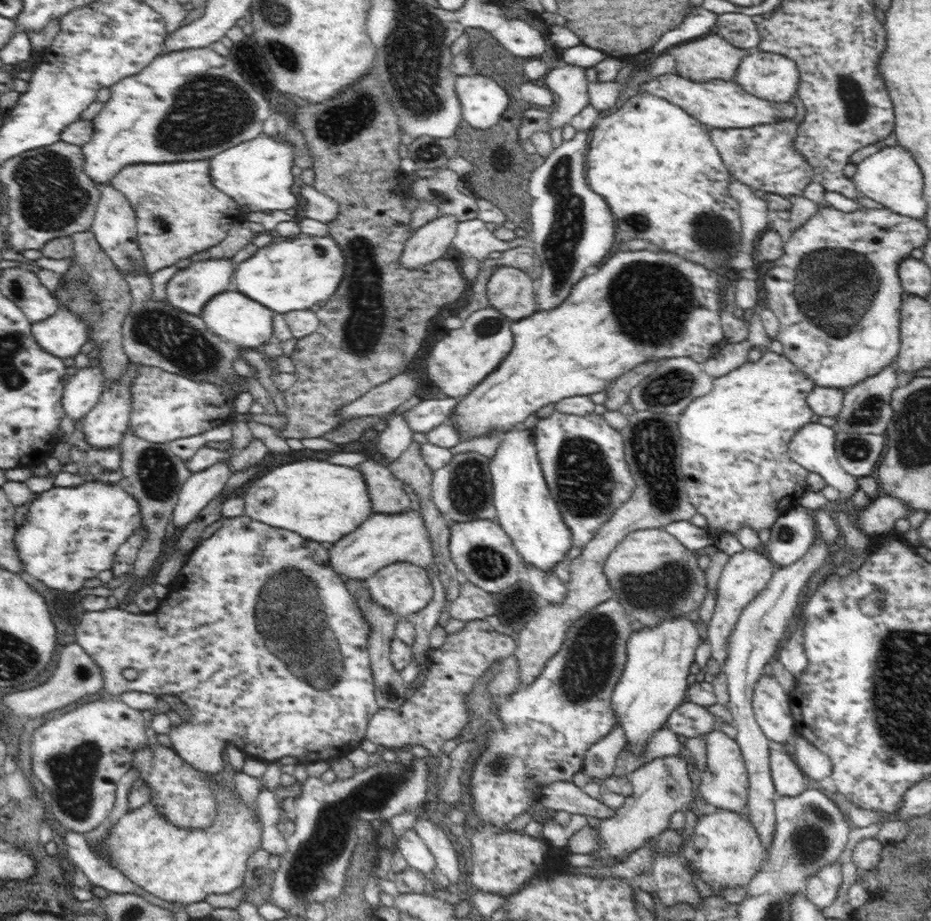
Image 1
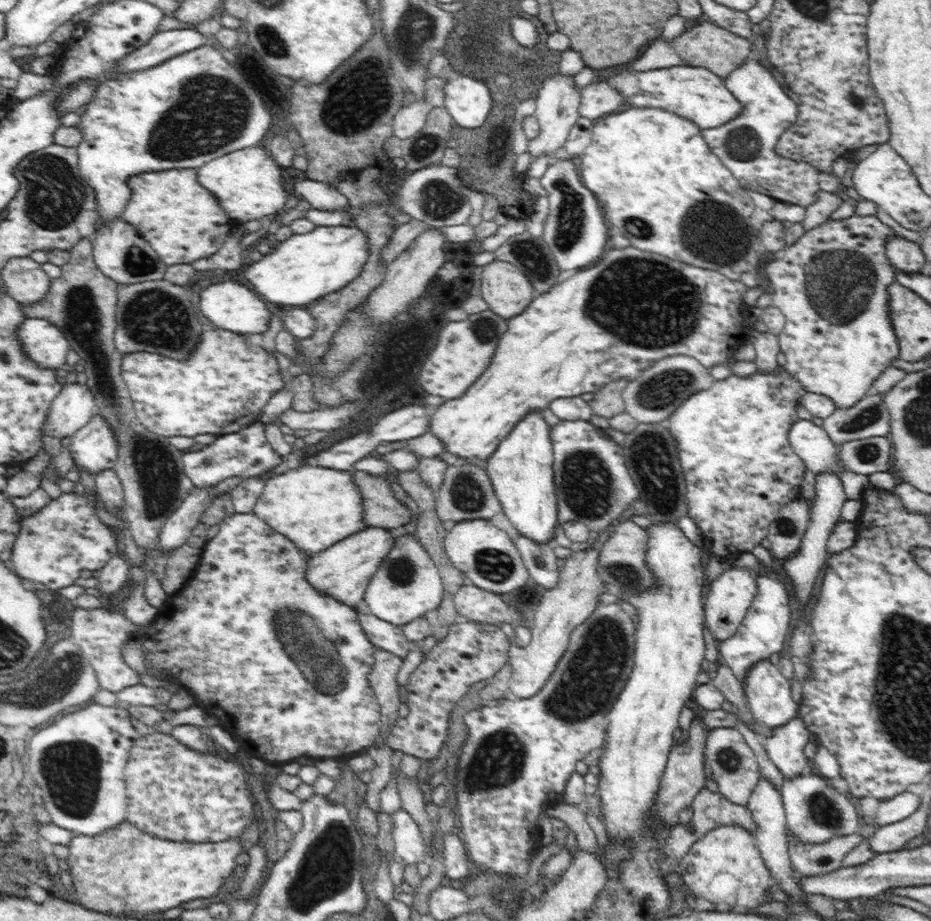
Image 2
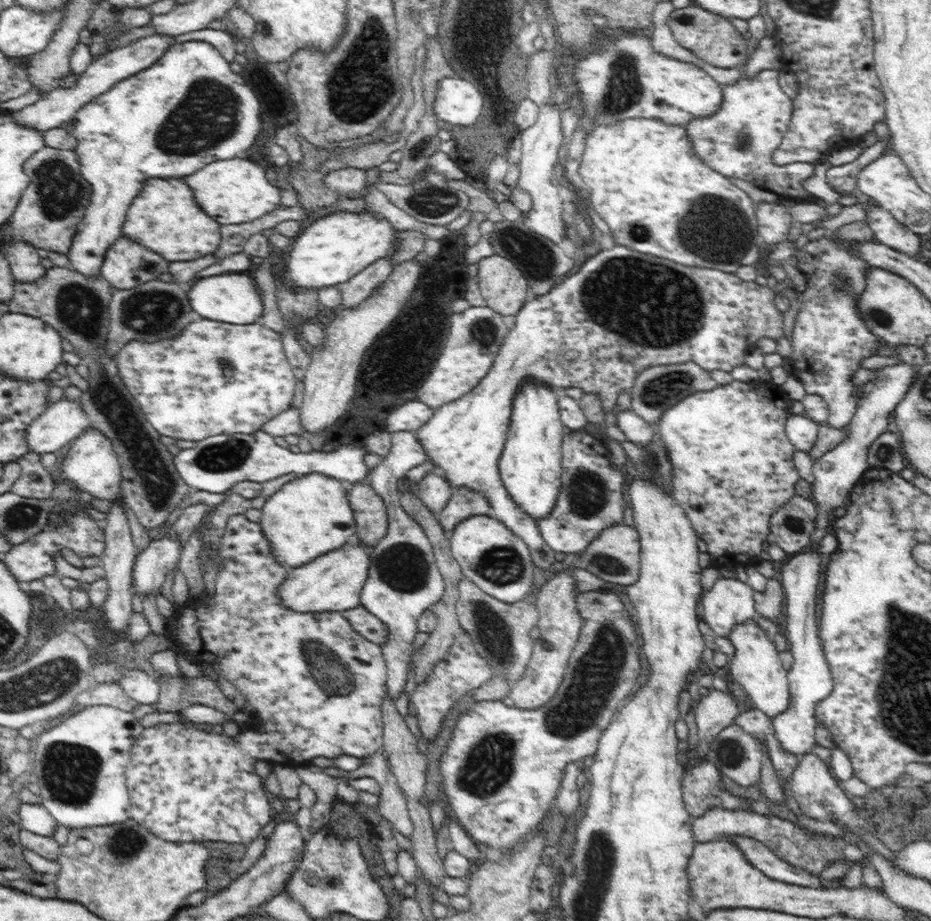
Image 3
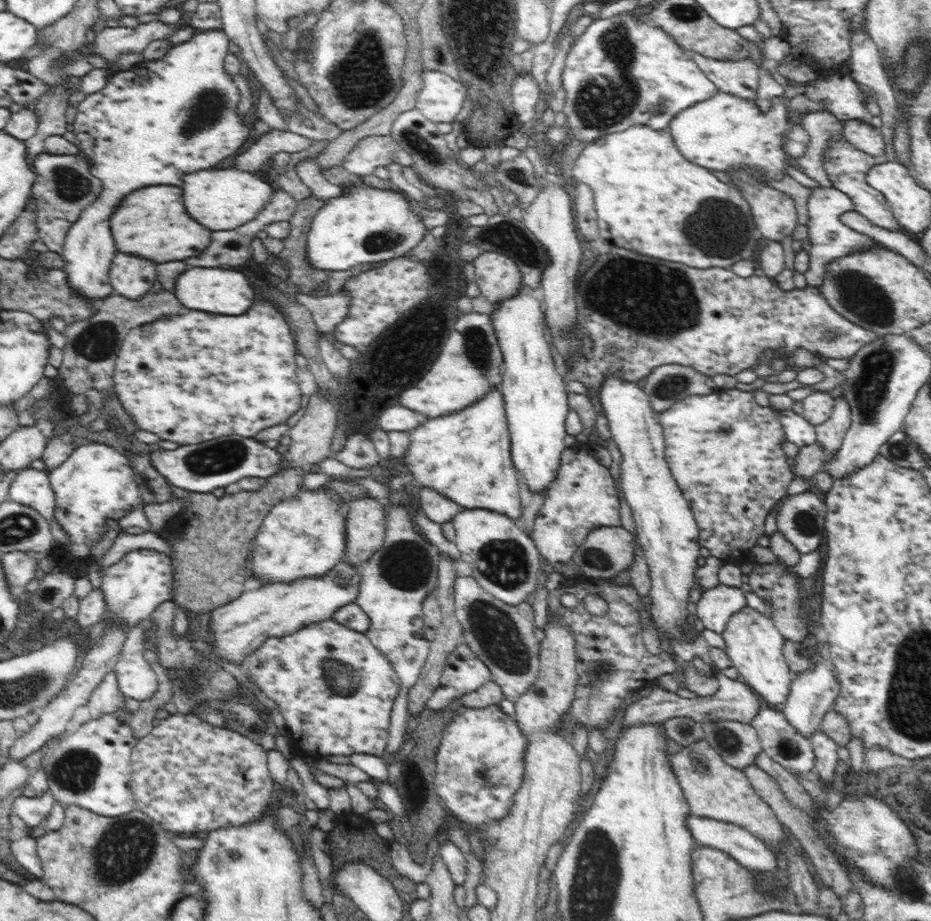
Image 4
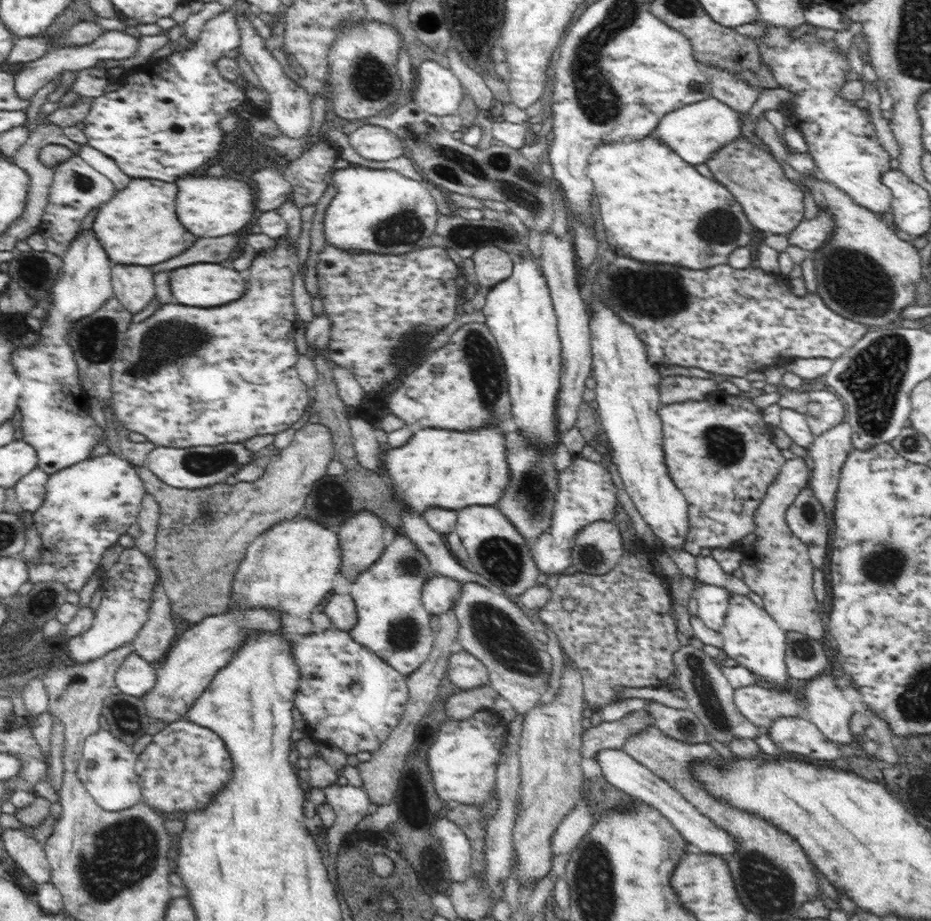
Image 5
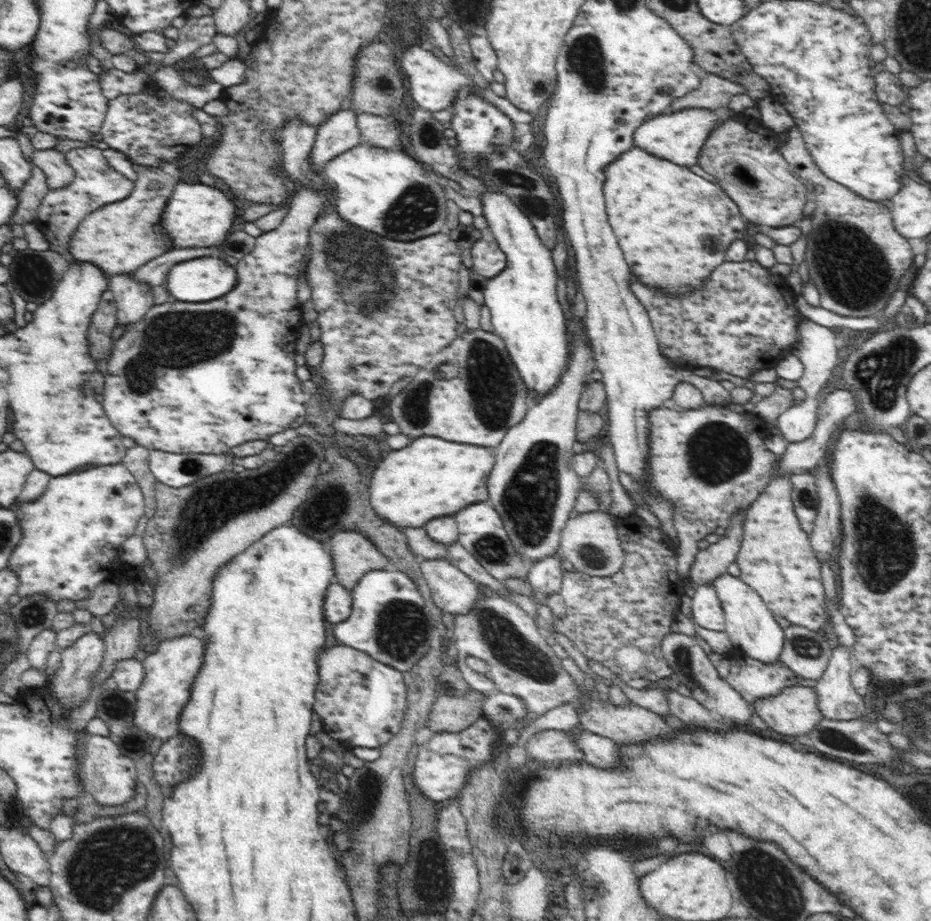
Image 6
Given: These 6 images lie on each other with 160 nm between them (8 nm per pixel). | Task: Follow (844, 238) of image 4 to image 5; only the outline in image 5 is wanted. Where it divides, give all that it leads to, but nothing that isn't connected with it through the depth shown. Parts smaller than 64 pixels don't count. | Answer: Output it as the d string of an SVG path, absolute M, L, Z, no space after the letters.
M818 208L818 214L813 219L805 218L795 230L787 234L788 243L807 252L827 245L834 234L832 217L825 208Z

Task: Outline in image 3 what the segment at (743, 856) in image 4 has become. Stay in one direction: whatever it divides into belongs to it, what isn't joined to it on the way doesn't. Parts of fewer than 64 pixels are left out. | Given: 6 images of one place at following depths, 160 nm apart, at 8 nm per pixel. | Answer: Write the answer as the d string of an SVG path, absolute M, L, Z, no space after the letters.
M736 833L724 835L723 838L732 840L735 845L742 850L744 857L746 857L745 859L752 864L752 866L755 866L766 876L778 882L819 889L834 888L833 882L835 880L830 880L830 882L823 884L818 874L812 874L803 868L798 868L789 862L777 858L776 855L759 840L740 836Z

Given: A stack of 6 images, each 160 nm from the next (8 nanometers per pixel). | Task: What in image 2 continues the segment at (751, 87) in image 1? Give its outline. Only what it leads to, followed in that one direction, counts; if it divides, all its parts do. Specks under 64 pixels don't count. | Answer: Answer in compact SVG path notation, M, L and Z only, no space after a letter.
M751 57L724 78L724 84L738 98L742 112L724 126L702 131L702 137L714 155L744 189L803 207L816 202L820 192L820 173L806 162L792 162L775 151L778 140L792 127L799 114L796 102L782 89L783 81L774 76L770 68L760 64L758 59Z

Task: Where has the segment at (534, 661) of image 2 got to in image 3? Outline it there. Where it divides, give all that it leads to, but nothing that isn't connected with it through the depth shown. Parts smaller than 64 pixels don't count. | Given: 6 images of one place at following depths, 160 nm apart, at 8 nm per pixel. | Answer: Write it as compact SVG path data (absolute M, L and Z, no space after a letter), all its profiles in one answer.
M562 570L546 582L536 595L535 608L539 615L537 627L540 637L535 640L532 656L522 678L516 682L512 681L508 692L515 706L522 710L532 711L541 708L554 698L556 690L564 680L568 660L580 640L583 617L576 609L576 598L580 592L572 573L571 570Z

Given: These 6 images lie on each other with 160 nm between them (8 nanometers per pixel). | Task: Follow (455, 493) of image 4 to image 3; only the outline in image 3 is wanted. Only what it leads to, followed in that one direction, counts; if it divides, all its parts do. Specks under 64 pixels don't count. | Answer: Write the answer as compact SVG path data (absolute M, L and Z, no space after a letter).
M624 246L599 251L577 273L560 279L560 284L549 292L531 296L523 304L514 315L515 327L504 336L488 375L458 400L437 407L432 418L416 431L418 442L426 451L427 461L444 470L443 477L453 489L469 488L487 499L495 518L528 545L534 567L551 569L556 551L546 544L536 520L524 514L510 499L497 467L507 438L512 403L525 380L544 383L558 393L572 386L584 393L597 394L604 412L612 412L618 395L628 391L634 380L651 366L695 362L707 372L725 370L727 373L742 366L746 352L755 348L760 338L776 341L784 336L784 313L774 299L768 284L762 286L755 281L745 281L735 273L674 264L664 258L638 254Z

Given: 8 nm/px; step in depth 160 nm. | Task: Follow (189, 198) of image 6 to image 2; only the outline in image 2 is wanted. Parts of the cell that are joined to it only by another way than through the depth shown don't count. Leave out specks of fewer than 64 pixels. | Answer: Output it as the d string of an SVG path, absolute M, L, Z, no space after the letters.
M262 144L236 150L209 161L197 170L197 174L200 186L215 195L225 214L238 225L282 212L287 201L288 192L282 185L283 170Z

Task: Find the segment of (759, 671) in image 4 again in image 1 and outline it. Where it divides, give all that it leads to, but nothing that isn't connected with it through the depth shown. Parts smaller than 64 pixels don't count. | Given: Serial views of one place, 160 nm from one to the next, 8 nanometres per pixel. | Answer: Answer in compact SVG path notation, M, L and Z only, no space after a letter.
M763 674L756 682L753 690L753 714L762 732L768 737L770 743L779 747L779 744L791 742L796 727L791 710L790 692L784 691L776 678Z

